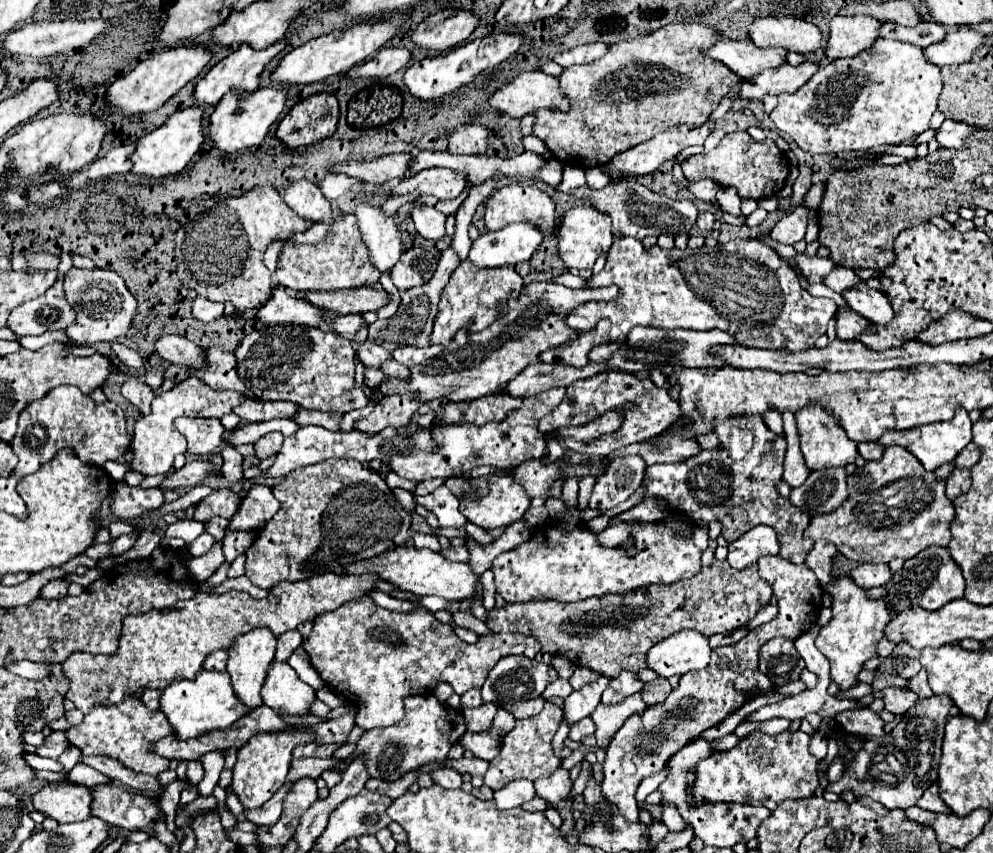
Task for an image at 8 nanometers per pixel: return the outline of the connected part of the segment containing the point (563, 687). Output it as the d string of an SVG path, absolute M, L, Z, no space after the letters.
M557 678L553 684L549 684L549 686L545 688L545 692L543 692L541 696L543 696L545 700L549 700L549 698L553 698L553 696L559 696L559 698L567 698L571 692L573 692L573 688L571 688L569 680Z

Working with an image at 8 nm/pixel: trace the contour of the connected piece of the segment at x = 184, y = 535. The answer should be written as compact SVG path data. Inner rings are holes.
M179 520L179 522L175 522L175 524L171 524L167 528L165 536L169 536L169 538L181 538L185 542L193 542L203 532L205 532L205 524L201 524L197 520Z

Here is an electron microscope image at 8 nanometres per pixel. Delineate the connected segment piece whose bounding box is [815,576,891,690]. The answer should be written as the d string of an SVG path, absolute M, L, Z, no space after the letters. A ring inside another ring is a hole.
M833 578L829 586L823 586L823 592L831 596L833 616L827 626L821 628L815 644L823 656L831 662L831 678L839 684L841 690L847 690L857 684L857 674L863 668L863 662L877 656L877 642L883 638L883 630L891 620L885 600L875 600L859 588L853 578Z

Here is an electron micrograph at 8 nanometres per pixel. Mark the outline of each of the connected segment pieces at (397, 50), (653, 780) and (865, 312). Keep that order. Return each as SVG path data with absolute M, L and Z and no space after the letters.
M385 46L379 50L379 54L349 70L347 76L353 76L353 78L385 78L401 68L405 68L405 64L411 60L411 50L403 48L403 46Z
M665 764L665 768L661 770L661 774L653 774L653 776L649 776L649 778L643 780L643 784L641 784L639 790L637 790L637 800L639 800L639 802L643 802L653 790L659 788L659 784L665 780L665 770L667 770L667 764Z
M853 286L853 290L845 290L845 294L841 296L845 298L851 310L861 314L869 322L887 324L893 320L893 308L879 290L873 290L873 288L859 290L857 286Z

